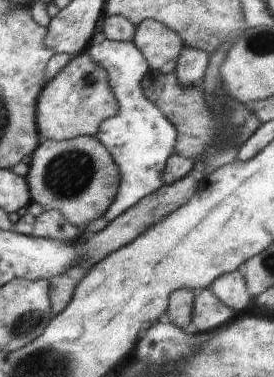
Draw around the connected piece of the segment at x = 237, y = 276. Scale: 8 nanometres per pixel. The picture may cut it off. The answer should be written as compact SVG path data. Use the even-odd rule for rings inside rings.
M241 269L223 273L209 288L215 294L215 297L219 298L219 301L222 301L226 306L230 306L237 313L245 311L245 307L253 300Z

